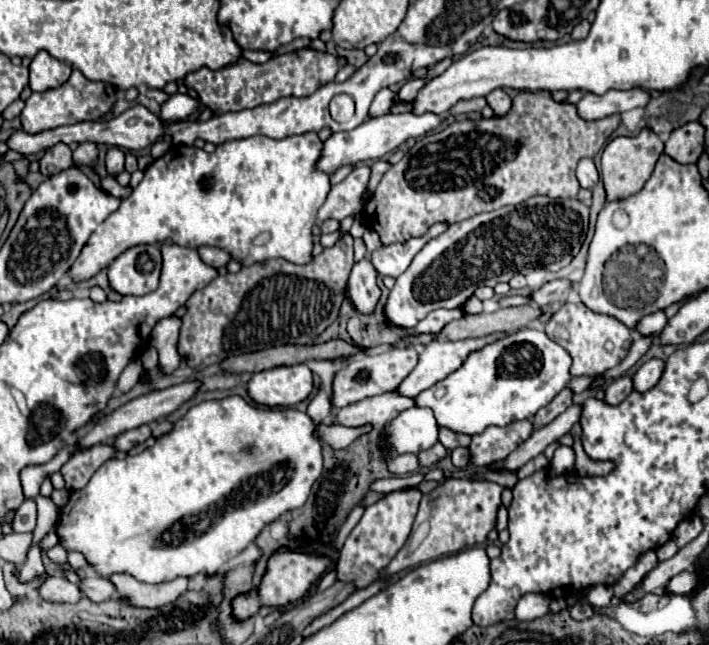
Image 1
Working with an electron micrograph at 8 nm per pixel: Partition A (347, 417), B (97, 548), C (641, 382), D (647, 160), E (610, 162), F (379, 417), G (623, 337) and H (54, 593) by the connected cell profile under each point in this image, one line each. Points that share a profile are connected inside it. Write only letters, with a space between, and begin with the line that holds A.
A F
B
C
D E
G
H

